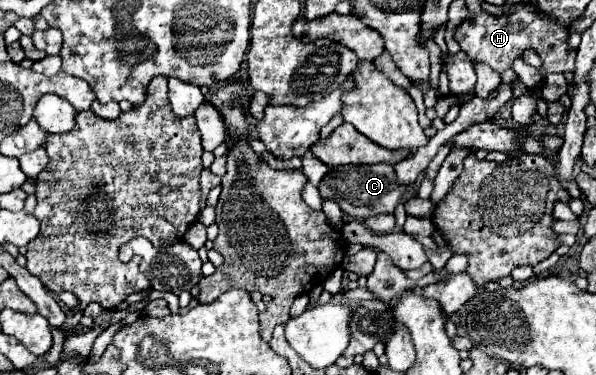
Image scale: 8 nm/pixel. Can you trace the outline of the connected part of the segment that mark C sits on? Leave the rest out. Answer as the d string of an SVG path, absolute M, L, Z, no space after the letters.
M371 164L371 166L331 166L321 184L319 192L323 200L333 200L341 206L341 210L355 218L355 220L367 220L369 216L377 214L389 214L395 210L399 200L403 198L407 188L399 188L395 184L395 172L391 164Z

